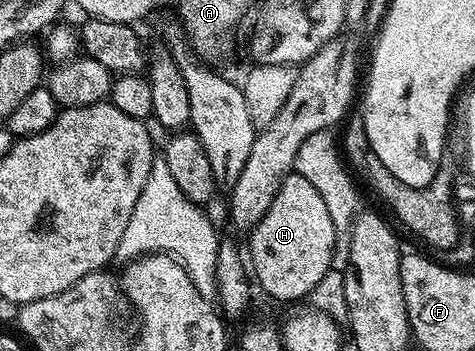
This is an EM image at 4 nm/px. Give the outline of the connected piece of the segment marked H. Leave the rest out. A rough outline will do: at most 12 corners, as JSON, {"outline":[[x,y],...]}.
{"outline":[[295,171],[249,237],[255,284],[305,300],[333,268],[338,234]]}

